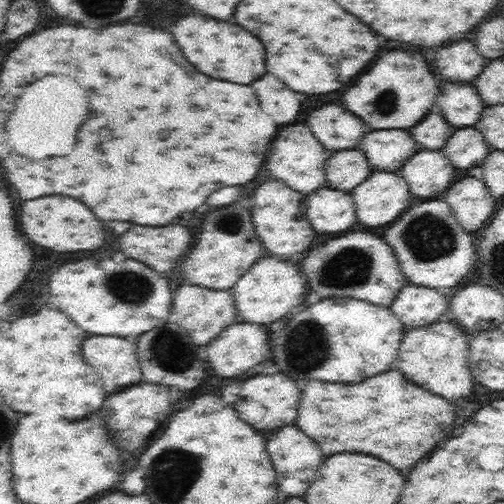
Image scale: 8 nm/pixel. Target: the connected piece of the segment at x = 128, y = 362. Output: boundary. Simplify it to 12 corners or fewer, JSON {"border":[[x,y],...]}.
{"border":[[114,334],[82,342],[106,396],[141,381],[136,343]]}

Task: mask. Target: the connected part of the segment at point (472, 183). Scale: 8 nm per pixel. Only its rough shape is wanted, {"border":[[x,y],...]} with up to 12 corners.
{"border":[[482,175],[464,176],[446,192],[470,232],[498,207]]}

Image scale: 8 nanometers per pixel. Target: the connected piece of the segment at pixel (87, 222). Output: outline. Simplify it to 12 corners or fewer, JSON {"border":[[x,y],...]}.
{"border":[[70,196],[18,206],[30,242],[54,252],[104,244],[102,222]]}

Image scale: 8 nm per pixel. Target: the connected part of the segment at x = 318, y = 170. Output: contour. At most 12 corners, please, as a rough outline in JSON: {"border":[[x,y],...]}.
{"border":[[296,120],[274,136],[266,166],[310,194],[328,185],[330,150]]}

